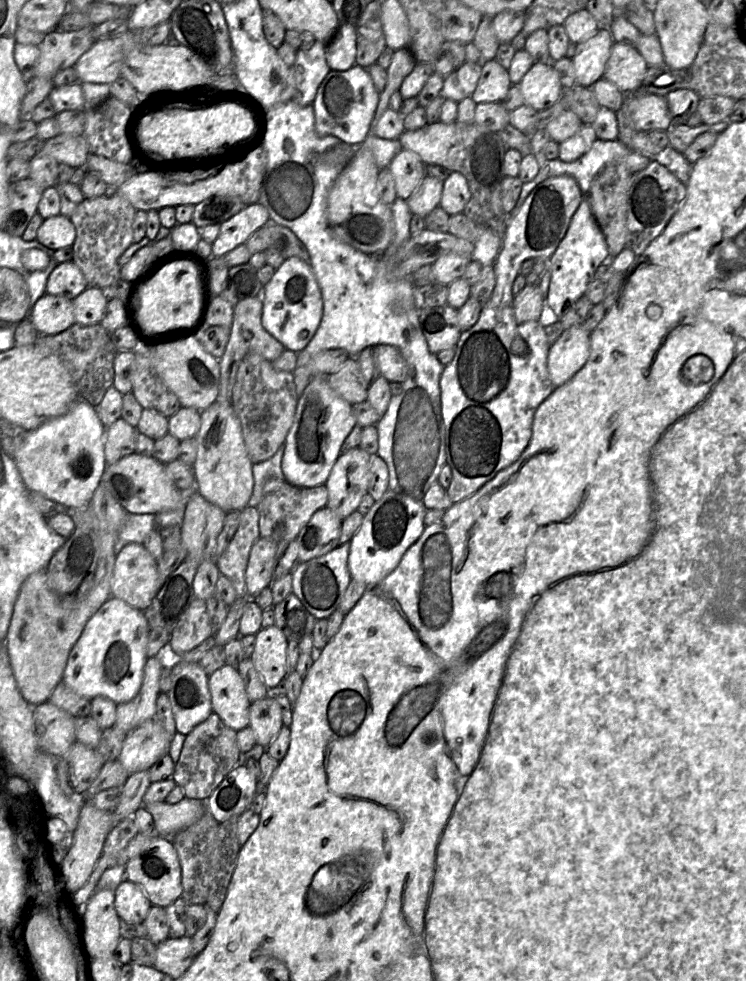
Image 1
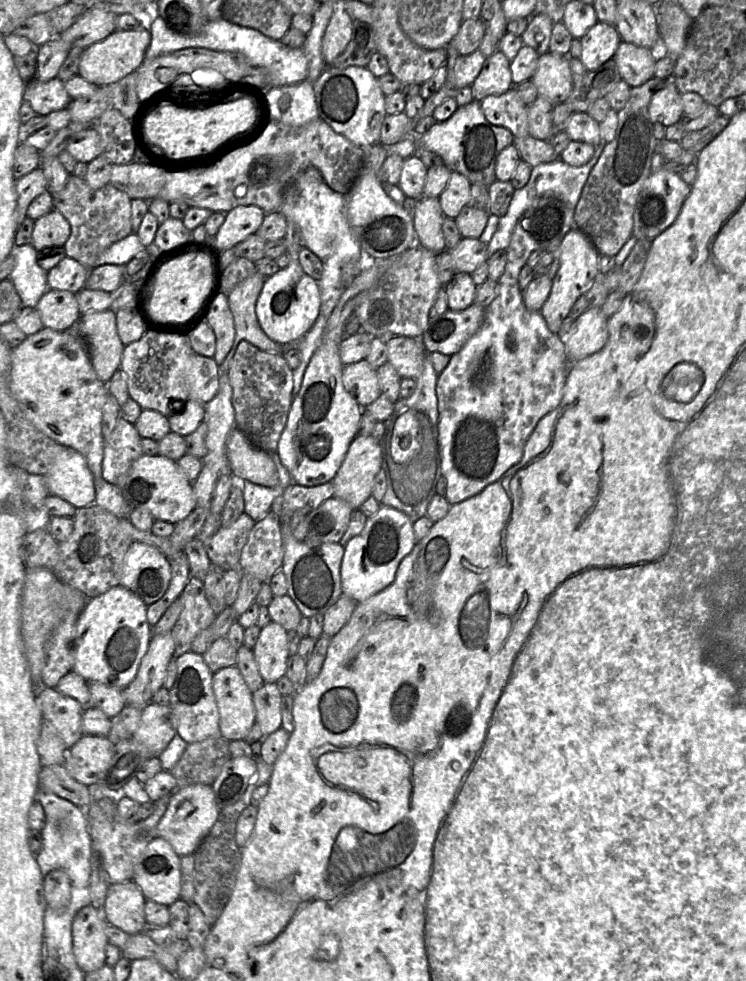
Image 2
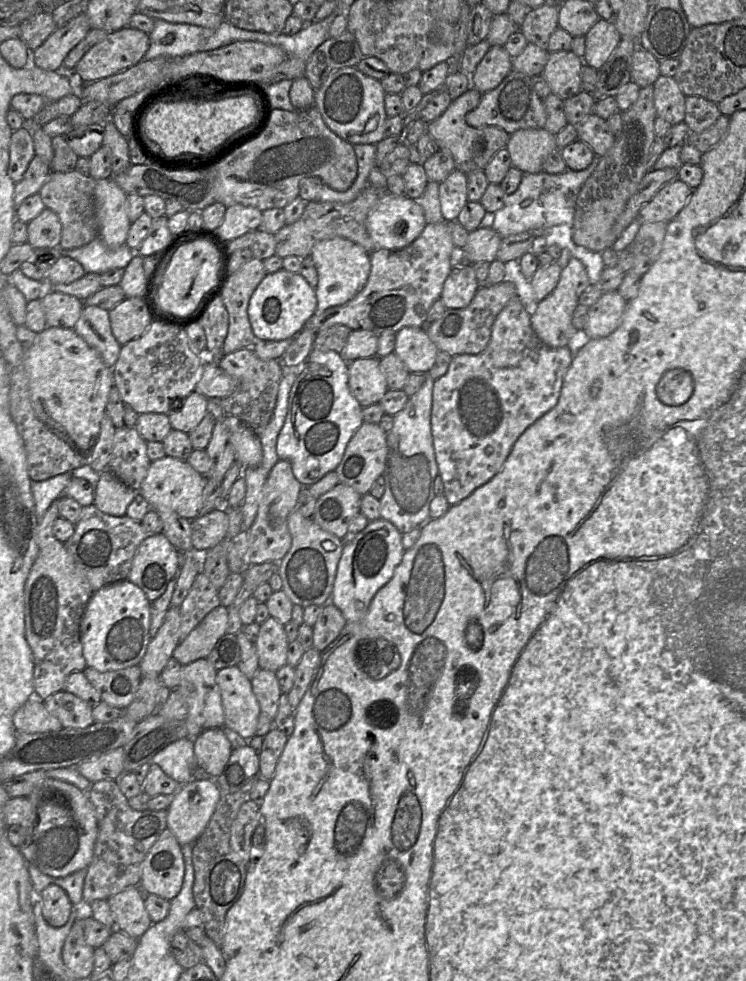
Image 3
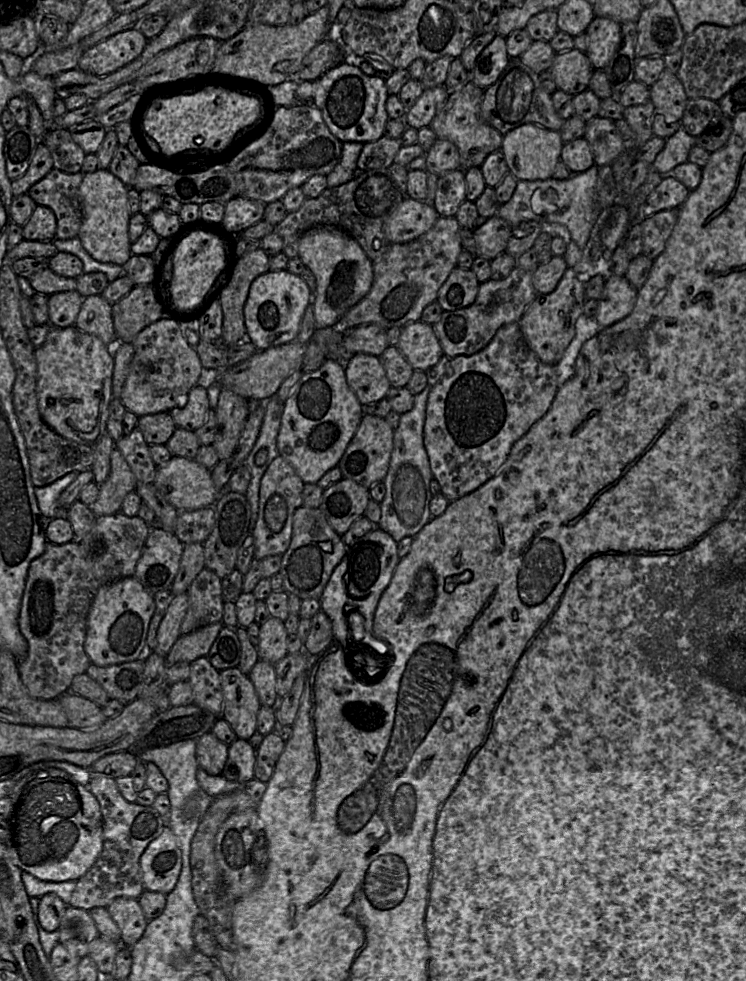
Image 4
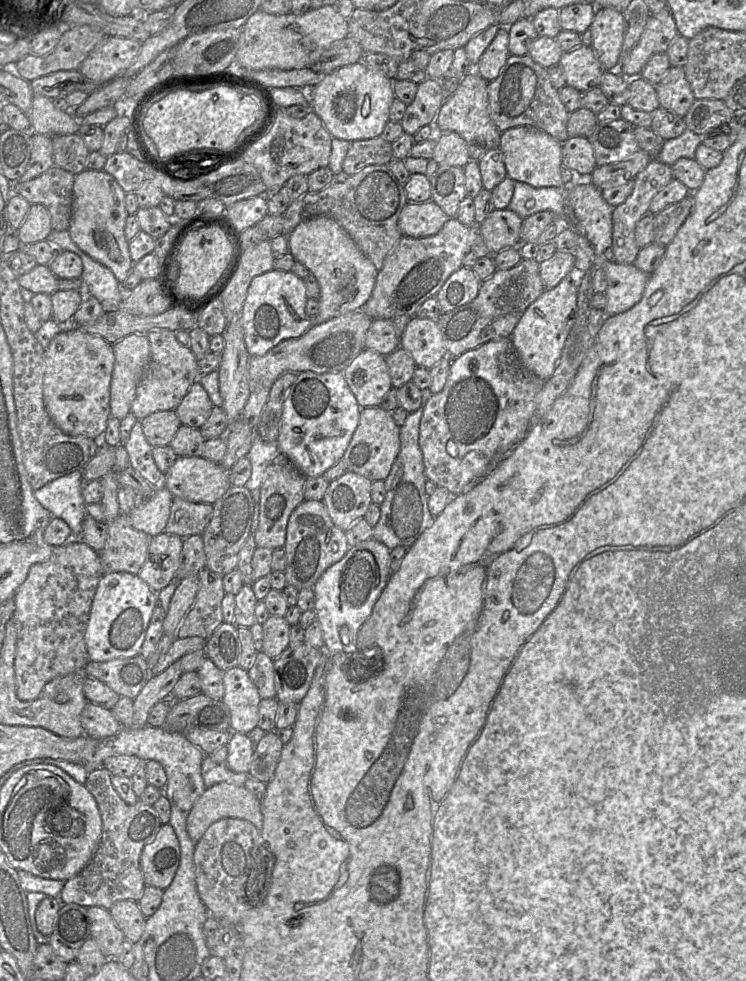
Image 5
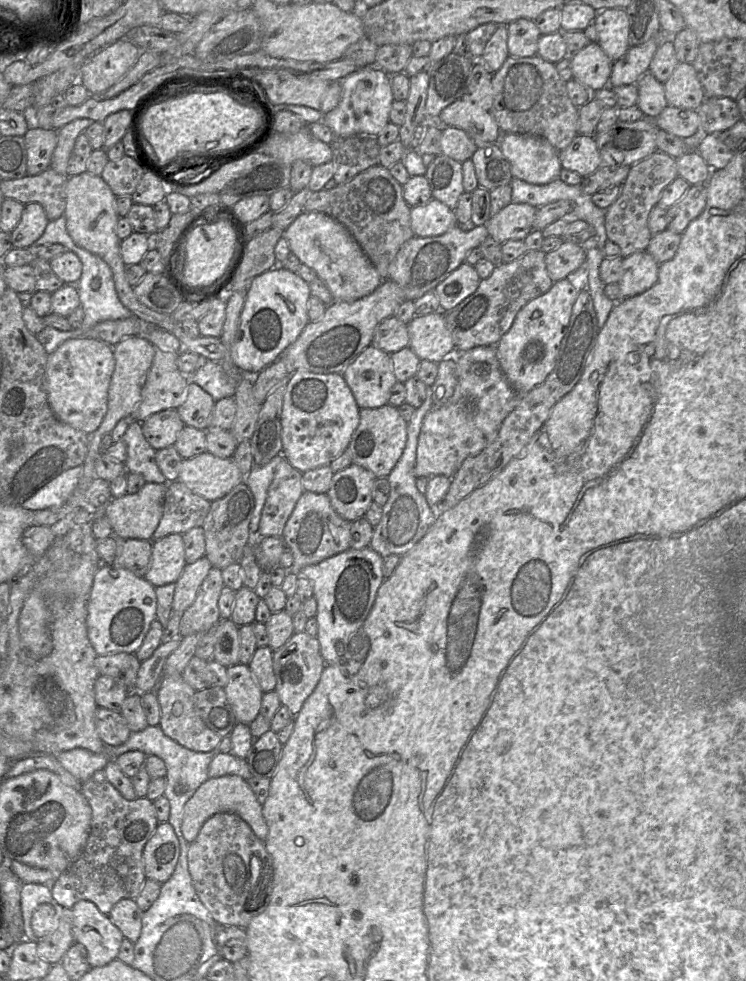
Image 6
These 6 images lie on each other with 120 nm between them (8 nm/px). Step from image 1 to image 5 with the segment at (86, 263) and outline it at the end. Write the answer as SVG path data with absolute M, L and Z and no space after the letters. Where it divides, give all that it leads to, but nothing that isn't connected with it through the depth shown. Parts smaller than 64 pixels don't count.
M54 165L40 176L24 183L15 182L14 193L25 198L30 204L41 204L47 208L51 217L53 231L65 231L70 226L75 175Z

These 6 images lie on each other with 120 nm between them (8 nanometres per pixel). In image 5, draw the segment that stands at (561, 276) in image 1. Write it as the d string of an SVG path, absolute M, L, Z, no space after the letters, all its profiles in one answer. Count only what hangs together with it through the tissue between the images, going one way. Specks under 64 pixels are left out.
M574 268L557 286L545 289L525 310L510 340L522 365L546 381L553 374L577 311L577 293L585 272Z

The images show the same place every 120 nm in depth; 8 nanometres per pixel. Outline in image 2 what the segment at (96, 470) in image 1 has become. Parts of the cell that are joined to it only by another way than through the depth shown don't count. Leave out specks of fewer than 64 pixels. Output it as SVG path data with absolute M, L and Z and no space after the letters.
M64 446L43 476L50 495L68 501L77 509L95 503L94 476L79 452Z

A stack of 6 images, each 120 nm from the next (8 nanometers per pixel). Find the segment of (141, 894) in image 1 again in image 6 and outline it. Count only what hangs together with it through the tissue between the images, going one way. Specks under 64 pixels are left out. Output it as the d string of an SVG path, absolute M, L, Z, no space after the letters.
M121 899L110 911L109 918L124 938L135 944L142 931L142 915L135 900Z

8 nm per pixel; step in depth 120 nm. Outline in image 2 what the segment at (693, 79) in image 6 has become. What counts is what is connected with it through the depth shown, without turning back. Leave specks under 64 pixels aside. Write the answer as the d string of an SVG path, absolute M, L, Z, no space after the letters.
M675 83L653 94L649 104L649 116L652 123L659 122L665 127L679 122L683 117L681 93Z

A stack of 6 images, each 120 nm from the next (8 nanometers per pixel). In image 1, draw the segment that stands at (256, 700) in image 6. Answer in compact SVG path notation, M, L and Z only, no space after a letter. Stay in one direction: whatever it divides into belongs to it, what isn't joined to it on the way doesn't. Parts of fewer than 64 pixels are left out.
M225 664L209 675L208 686L213 712L237 732L249 727L251 702L238 669Z

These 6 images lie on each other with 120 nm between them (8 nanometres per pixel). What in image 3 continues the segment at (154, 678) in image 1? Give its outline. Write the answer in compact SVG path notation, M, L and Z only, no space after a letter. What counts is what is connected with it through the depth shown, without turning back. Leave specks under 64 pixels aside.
M170 607L155 637L151 638L140 669L143 677L160 677L179 644L180 607Z

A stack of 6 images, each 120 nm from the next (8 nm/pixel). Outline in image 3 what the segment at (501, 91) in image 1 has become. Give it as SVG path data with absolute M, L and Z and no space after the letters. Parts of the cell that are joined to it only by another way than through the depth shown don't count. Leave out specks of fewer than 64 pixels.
M491 46L470 76L471 85L481 94L495 89L513 70L512 61L504 46Z

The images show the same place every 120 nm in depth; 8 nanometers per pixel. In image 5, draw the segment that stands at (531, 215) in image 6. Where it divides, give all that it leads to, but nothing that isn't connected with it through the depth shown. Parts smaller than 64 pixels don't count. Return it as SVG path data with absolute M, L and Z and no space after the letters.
M494 209L479 224L479 231L492 254L520 245L520 230L523 219L509 209Z

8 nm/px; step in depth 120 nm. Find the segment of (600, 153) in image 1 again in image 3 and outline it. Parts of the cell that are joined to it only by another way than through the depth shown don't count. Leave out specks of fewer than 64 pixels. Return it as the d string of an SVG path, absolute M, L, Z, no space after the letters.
M595 155L591 164L580 171L567 169L560 174L524 173L518 189L511 195L505 195L504 206L494 213L492 228L505 238L524 231L543 232L559 225L572 227L579 192L599 161L600 157Z

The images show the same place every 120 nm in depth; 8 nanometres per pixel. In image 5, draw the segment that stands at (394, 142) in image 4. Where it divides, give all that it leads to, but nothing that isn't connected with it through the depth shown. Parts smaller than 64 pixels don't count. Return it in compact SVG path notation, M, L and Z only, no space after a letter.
M381 136L353 141L343 161L343 176L351 176L368 165L388 165L392 159L392 145Z

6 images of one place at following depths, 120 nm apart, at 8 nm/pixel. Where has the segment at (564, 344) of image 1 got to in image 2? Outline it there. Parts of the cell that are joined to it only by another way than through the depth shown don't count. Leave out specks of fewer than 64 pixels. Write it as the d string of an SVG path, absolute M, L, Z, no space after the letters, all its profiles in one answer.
M601 307L588 308L576 320L573 330L564 339L568 369L570 364L578 362L601 350L607 343L609 333L608 318Z

